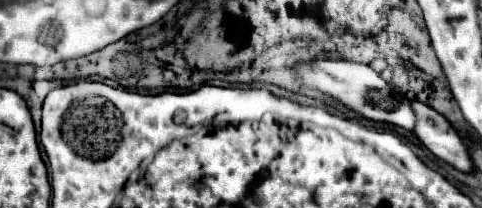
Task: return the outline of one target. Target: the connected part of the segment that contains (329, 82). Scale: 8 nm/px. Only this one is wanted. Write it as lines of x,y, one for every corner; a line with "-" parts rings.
318,60
314,64
300,64
294,68
296,76
304,86
318,88
320,92
340,100
354,112
378,120
378,122
388,122
406,130
414,130
416,124
416,114
412,112
412,100
406,98
398,88
390,86
390,82
382,80
370,66
366,64
356,64
348,60

